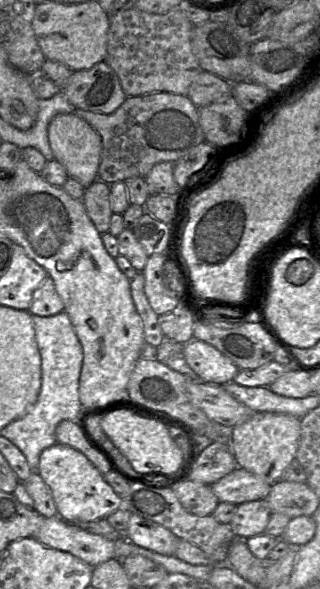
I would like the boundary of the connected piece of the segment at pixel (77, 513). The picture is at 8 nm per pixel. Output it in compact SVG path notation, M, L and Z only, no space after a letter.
M56 443L43 450L37 472L52 492L58 516L68 523L106 519L123 507L123 499L105 481L98 469L83 453L70 446Z

